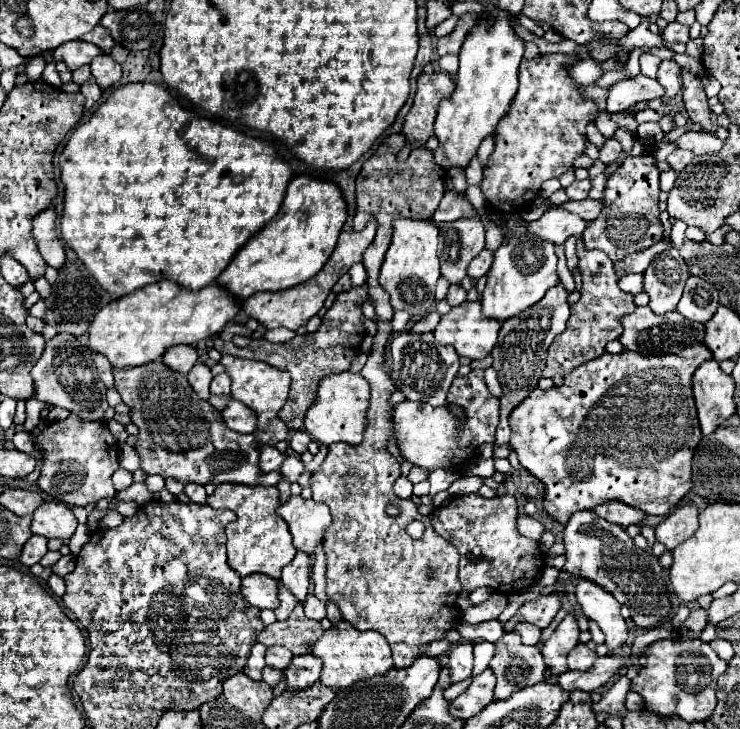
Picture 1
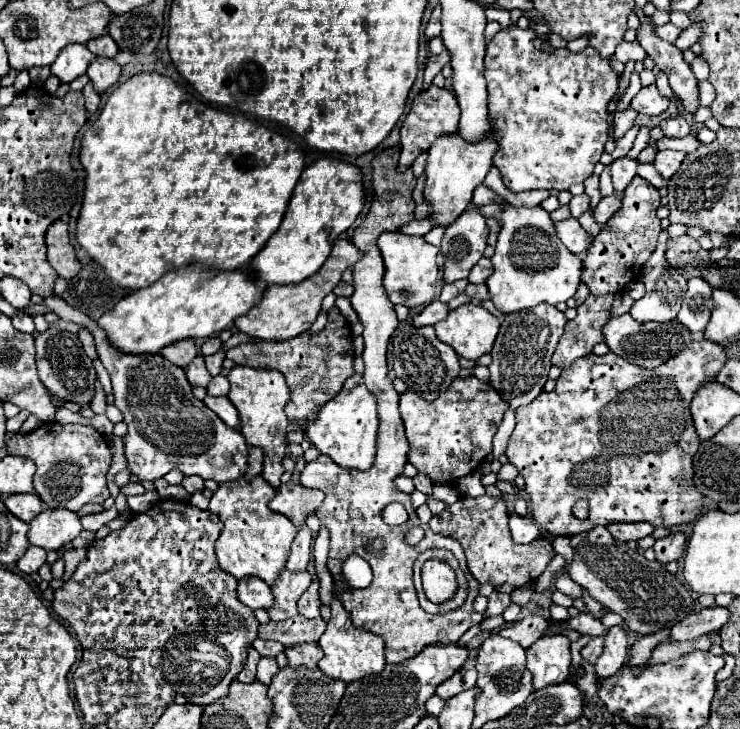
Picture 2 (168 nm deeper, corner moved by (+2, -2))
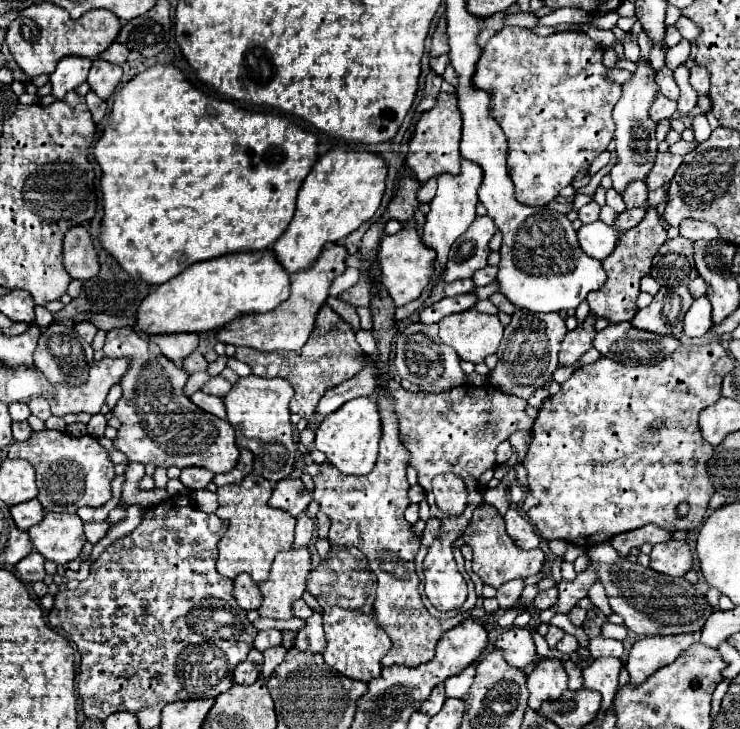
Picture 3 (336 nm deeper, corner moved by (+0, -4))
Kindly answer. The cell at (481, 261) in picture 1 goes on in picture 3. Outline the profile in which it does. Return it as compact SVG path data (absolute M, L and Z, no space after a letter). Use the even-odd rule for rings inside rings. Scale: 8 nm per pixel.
M486 265L484 269L480 269L478 273L472 275L472 281L476 283L476 287L480 287L480 285L488 285L488 283L492 283L492 281L496 279L496 273L498 273L498 267L490 267L490 265Z

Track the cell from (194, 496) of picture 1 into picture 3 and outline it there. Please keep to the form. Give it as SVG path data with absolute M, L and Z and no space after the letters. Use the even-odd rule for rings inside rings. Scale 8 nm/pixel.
M188 467L188 469L182 469L182 475L180 475L180 481L188 487L188 489L206 489L208 483L212 481L214 473L212 471L206 471L206 469L200 469L200 467Z

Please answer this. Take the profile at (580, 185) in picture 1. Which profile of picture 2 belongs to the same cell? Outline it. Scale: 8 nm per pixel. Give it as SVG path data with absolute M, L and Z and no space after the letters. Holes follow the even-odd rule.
M586 193L576 195L576 197L572 197L572 201L570 201L572 217L580 217L588 207L590 207L590 199L588 199L588 195L586 195Z

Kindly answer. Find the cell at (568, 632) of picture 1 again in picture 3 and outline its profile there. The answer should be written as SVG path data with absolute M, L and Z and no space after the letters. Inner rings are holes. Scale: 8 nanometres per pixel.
M542 657L532 673L528 673L528 691L530 691L530 709L538 711L540 703L546 699L558 699L566 689L568 673L564 663L556 657Z

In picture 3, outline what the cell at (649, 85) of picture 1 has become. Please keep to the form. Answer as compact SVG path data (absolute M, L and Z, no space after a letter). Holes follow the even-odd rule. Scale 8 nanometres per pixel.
M658 93L654 103L652 103L652 107L650 107L650 117L656 123L660 123L664 119L670 119L674 113L676 113L676 101L670 101L662 93Z

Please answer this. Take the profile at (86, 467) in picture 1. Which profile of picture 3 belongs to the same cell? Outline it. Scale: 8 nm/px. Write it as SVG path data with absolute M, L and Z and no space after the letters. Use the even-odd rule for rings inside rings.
M34 431L26 441L14 441L8 447L10 459L26 459L36 469L36 483L38 483L38 501L42 503L44 511L56 513L76 513L80 507L100 507L112 497L112 479L114 479L114 463L108 457L108 451L100 447L96 437L82 435L74 437L66 431Z

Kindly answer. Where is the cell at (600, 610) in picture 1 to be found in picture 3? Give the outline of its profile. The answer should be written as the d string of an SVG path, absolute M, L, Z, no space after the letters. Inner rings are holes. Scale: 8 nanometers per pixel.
M608 657L608 659L594 659L594 663L582 671L584 687L598 691L602 695L602 711L610 709L610 703L616 695L620 667L622 667L620 659Z

